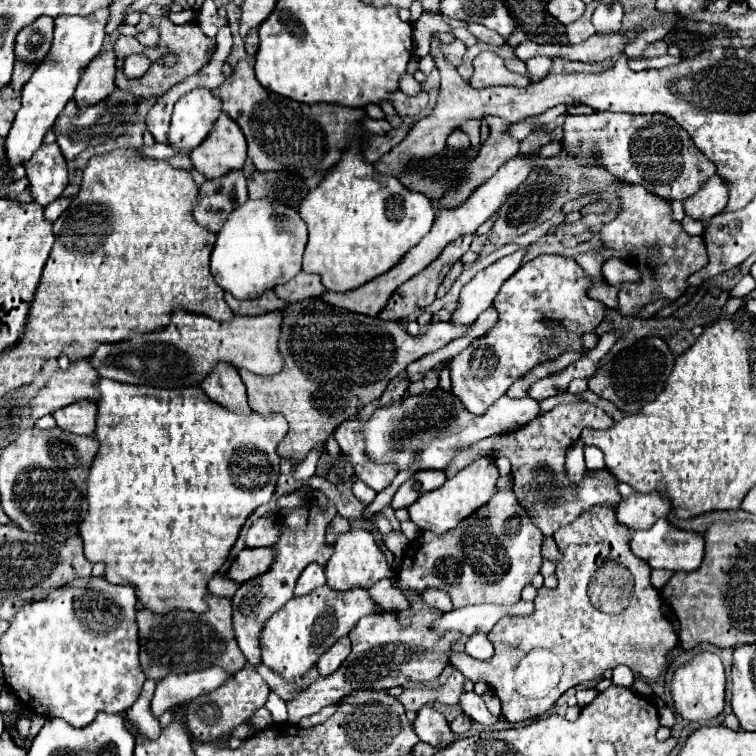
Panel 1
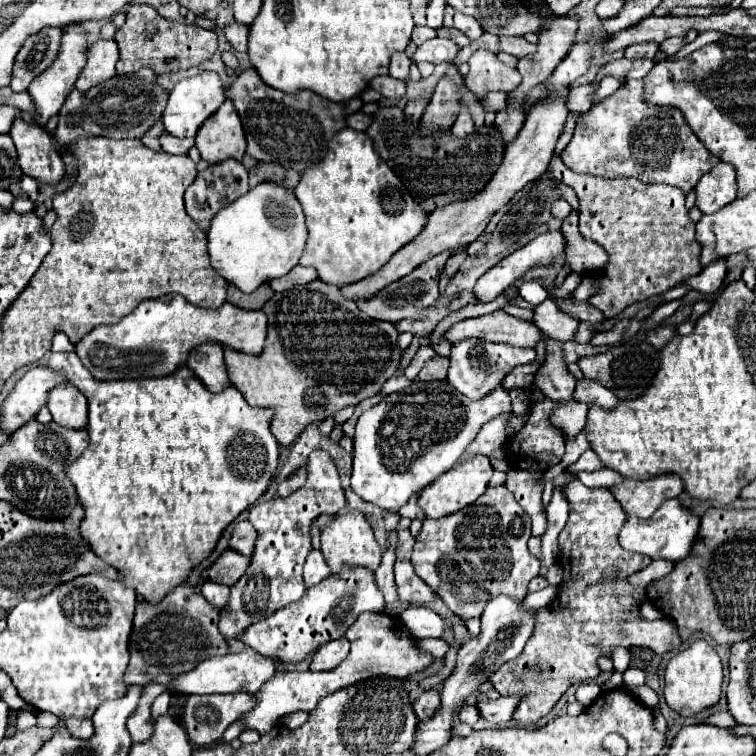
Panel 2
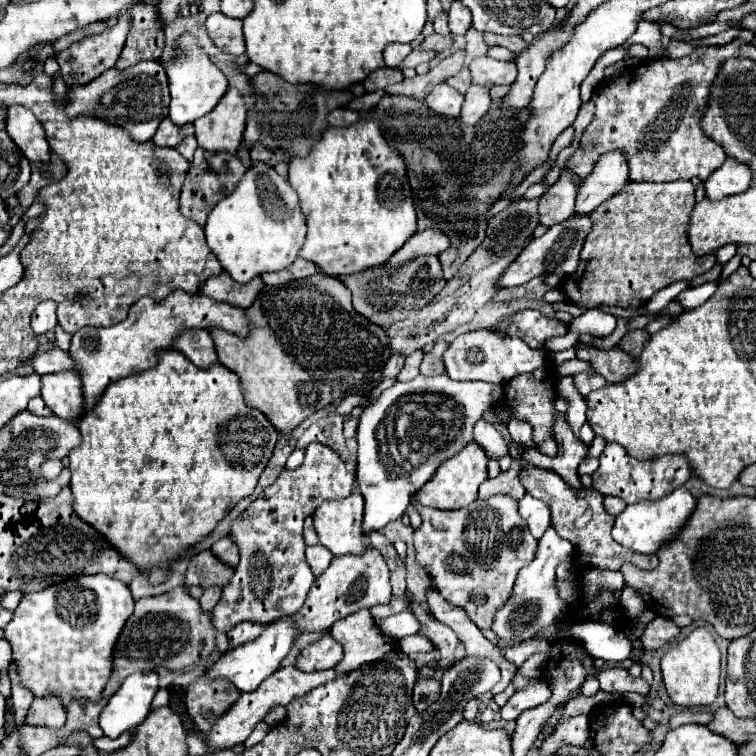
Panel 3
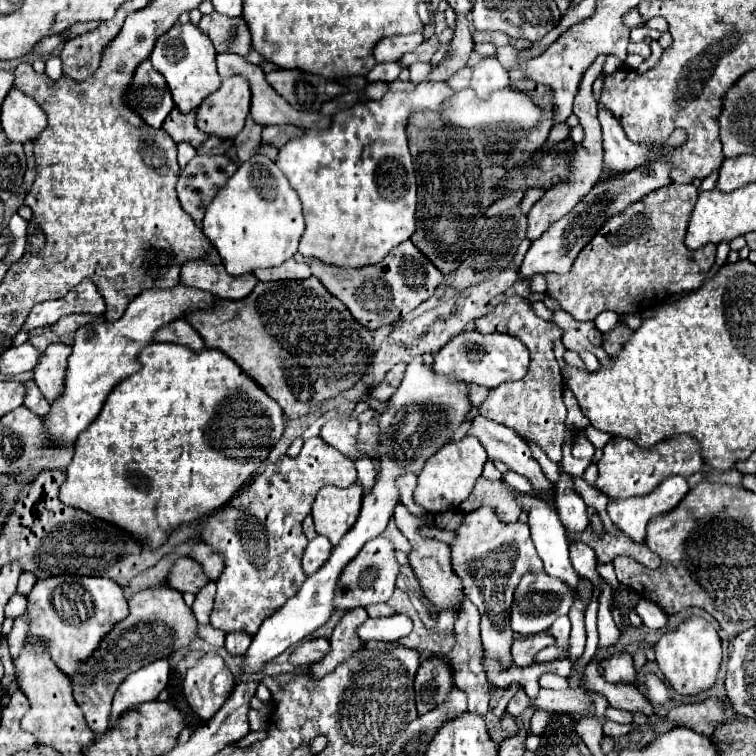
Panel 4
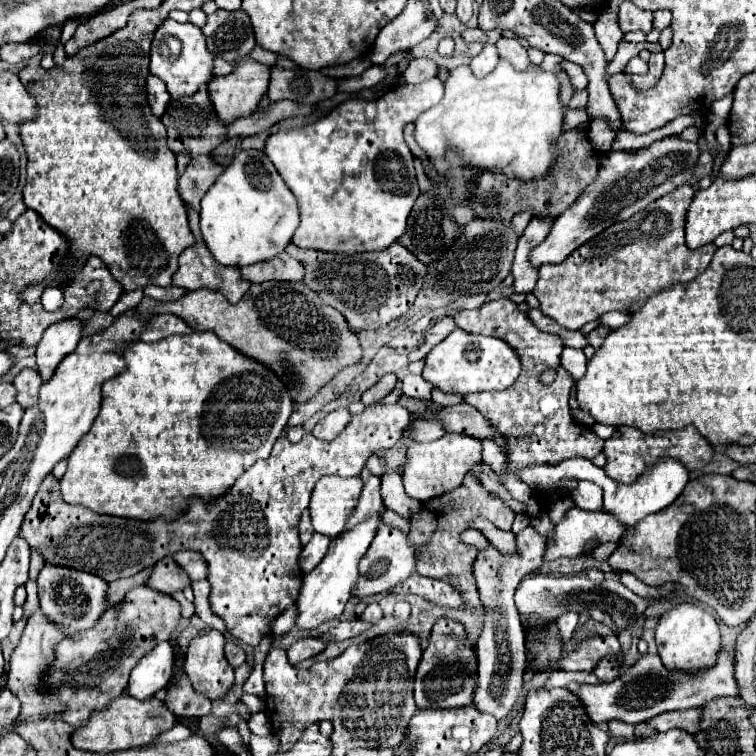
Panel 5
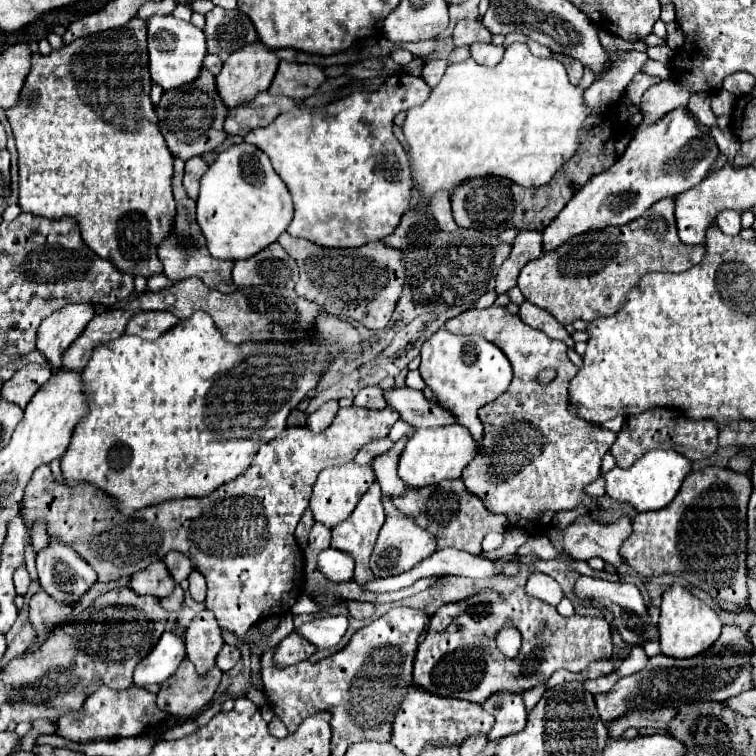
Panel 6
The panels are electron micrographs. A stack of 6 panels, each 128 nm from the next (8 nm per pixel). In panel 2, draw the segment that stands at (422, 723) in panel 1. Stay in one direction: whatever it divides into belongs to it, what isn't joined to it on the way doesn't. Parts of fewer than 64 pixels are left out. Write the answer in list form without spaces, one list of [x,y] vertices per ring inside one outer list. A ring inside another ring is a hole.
[[[428,690],[428,692],[424,692],[424,694],[414,702],[414,714],[416,714],[418,720],[424,722],[424,720],[428,720],[430,716],[434,716],[434,714],[440,710],[440,706],[442,706],[442,702],[440,702],[438,692]]]

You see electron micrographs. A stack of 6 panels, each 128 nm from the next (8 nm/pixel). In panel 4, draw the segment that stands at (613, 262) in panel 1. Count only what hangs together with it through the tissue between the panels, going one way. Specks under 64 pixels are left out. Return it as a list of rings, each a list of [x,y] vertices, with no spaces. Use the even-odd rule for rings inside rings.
[[[604,110],[600,112],[600,124],[604,134],[604,168],[610,176],[618,176],[634,170],[646,160],[656,156],[654,148],[644,148],[642,144],[634,144],[624,136],[618,120]]]

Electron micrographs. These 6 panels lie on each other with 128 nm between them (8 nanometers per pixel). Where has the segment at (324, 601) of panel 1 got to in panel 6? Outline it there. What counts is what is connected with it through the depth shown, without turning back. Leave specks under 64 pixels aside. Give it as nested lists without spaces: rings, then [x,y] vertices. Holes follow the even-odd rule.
[[[392,516],[392,518],[386,518],[386,522],[378,534],[378,540],[376,540],[372,556],[370,556],[370,570],[376,578],[398,576],[402,572],[412,570],[418,562],[422,562],[424,558],[428,558],[434,552],[436,552],[436,540],[430,532],[416,528],[414,520],[408,516]],[[224,644],[224,648],[220,650],[220,654],[218,654],[218,658],[216,658],[216,664],[218,664],[218,668],[220,668],[222,672],[228,672],[230,668],[236,666],[238,660],[240,660],[240,650],[238,650],[236,646]]]

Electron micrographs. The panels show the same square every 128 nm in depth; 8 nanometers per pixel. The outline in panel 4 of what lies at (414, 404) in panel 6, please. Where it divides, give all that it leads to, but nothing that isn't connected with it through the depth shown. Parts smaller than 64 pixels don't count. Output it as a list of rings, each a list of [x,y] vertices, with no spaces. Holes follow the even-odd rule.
[[[476,416],[476,418],[474,418],[474,424],[472,424],[472,428],[470,428],[470,434],[476,436],[476,438],[480,438],[480,442],[482,442],[482,446],[486,448],[486,452],[488,452],[490,458],[502,460],[512,472],[524,476],[524,478],[532,484],[532,494],[534,494],[534,496],[542,498],[542,496],[548,494],[548,492],[554,494],[554,484],[544,476],[540,464],[532,458],[528,444],[526,444],[514,430],[510,430],[510,428],[506,428],[506,426],[500,426],[500,424],[496,424],[496,422],[492,422],[492,420],[484,418],[484,416]]]

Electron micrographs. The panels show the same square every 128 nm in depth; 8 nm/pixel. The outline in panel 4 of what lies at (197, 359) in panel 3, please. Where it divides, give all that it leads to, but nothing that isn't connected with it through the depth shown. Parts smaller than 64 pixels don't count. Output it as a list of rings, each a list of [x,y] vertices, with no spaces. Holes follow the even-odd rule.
[[[174,320],[170,324],[166,324],[164,328],[160,328],[154,336],[154,340],[158,342],[172,342],[172,344],[182,344],[186,348],[190,348],[192,352],[200,352],[204,348],[204,342],[200,338],[200,334],[186,322],[186,320]]]

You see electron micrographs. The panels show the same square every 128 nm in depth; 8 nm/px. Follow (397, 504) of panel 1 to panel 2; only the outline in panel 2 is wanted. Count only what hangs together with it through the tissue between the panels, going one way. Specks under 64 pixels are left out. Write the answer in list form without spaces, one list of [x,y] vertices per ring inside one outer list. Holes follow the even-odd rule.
[[[502,414],[494,420],[490,420],[488,424],[484,424],[482,430],[478,432],[476,440],[468,446],[468,450],[460,456],[460,460],[456,464],[462,464],[466,458],[472,458],[472,456],[478,456],[478,454],[490,456],[494,450],[502,448],[502,442],[506,440],[506,424],[508,424],[510,418],[512,416]],[[418,494],[410,496],[409,501],[400,508],[399,514],[403,517],[408,517],[411,520],[419,519],[424,520],[424,512],[417,504]]]

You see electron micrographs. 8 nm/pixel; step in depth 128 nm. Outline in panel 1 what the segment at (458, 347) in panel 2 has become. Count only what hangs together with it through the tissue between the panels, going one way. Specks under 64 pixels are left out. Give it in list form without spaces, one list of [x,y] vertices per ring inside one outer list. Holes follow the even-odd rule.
[[[542,254],[526,262],[502,284],[494,298],[494,308],[498,310],[494,328],[450,360],[452,392],[460,396],[470,414],[484,416],[536,364],[554,360],[569,350],[582,350],[582,334],[594,332],[608,314],[608,308],[600,300],[588,296],[590,282],[590,276],[572,258]],[[544,320],[554,320],[565,330],[554,330]]]

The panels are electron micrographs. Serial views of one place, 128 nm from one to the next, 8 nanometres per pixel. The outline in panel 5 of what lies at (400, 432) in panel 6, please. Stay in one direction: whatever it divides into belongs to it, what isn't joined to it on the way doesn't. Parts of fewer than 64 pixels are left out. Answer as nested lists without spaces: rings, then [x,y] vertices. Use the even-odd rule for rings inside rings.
[[[418,420],[414,422],[414,426],[404,430],[406,440],[420,440],[420,442],[436,440],[436,438],[442,438],[444,434],[446,434],[446,428],[438,420]]]

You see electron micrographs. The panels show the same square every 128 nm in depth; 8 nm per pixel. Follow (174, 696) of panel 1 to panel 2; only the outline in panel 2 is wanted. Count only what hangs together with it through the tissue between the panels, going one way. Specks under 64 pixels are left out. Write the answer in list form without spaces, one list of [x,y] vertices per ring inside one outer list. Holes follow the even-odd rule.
[[[240,652],[240,654],[226,654],[226,656],[214,656],[210,660],[204,660],[198,664],[194,670],[180,674],[170,680],[168,692],[174,694],[226,694],[226,692],[236,692],[236,690],[248,690],[248,692],[258,692],[272,676],[274,676],[274,660],[268,660],[266,656],[260,656],[258,652]]]

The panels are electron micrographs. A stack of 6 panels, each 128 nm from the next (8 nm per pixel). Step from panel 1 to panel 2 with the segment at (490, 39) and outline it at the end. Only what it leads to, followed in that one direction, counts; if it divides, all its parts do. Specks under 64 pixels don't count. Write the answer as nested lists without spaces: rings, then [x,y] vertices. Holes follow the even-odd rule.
[[[456,14],[454,16],[454,26],[460,30],[460,32],[464,32],[466,36],[470,36],[472,40],[476,40],[476,38],[480,38],[482,34],[484,34],[484,28],[476,22],[476,20],[472,20],[470,16],[464,16],[464,14]]]

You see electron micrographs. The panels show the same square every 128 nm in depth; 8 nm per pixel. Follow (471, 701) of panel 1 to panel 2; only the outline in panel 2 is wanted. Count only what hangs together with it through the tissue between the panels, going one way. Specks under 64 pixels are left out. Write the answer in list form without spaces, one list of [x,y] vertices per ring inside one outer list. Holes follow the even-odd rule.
[[[520,696],[510,698],[498,698],[498,700],[476,700],[476,708],[482,718],[486,718],[492,724],[504,724],[512,718],[516,704],[520,702]]]

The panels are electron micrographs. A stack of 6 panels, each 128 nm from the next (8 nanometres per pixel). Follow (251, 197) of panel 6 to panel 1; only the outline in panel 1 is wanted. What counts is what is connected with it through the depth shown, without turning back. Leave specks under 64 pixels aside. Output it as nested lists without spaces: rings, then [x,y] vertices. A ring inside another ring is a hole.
[[[248,200],[216,234],[210,258],[214,282],[238,300],[260,298],[266,290],[286,284],[302,270],[302,254],[306,246],[306,224],[300,214],[272,200]]]

